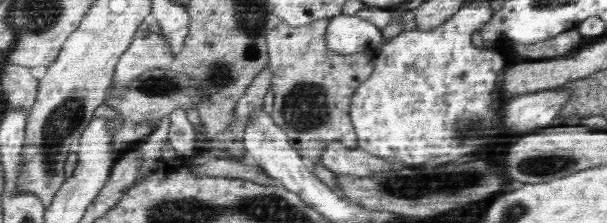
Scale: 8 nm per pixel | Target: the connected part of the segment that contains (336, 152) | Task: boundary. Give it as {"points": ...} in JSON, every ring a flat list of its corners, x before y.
{"points":[[332,140,329,144,322,146,318,160,335,174,370,177,376,176,376,172,392,170,388,161,357,146,346,147,338,140]]}

